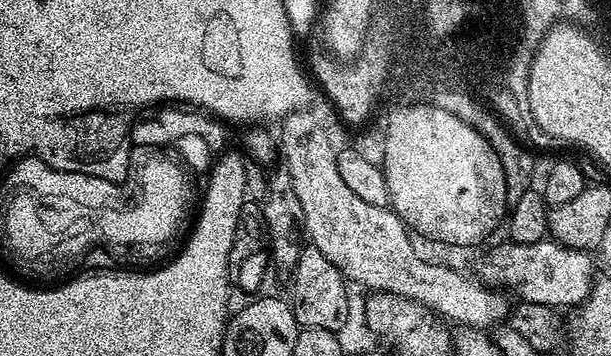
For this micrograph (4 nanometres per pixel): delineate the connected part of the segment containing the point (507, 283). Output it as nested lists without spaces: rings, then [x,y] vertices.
[[[550,238],[537,241],[536,244],[503,242],[480,255],[474,264],[473,273],[483,286],[508,292],[512,290],[523,302],[544,304],[551,308],[572,308],[590,294],[594,272],[592,256],[587,251],[574,250]]]

